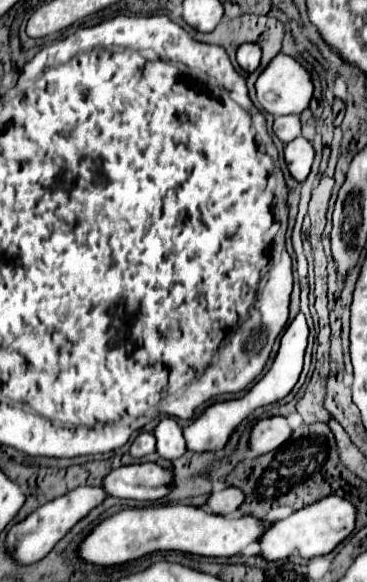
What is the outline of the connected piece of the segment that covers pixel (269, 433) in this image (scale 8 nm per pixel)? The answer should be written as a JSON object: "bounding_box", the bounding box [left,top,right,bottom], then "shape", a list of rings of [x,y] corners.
{"bounding_box":[248,417,292,455],"shape":[[[284,417],[262,419],[250,431],[248,451],[250,453],[254,451],[256,455],[264,455],[264,453],[274,451],[276,447],[280,447],[280,443],[290,439],[290,435],[292,435],[292,431],[290,431]]]}

